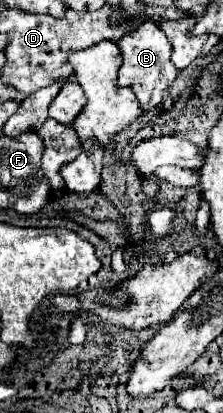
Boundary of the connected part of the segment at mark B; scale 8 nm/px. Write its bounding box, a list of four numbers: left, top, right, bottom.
[118,21,178,109]

